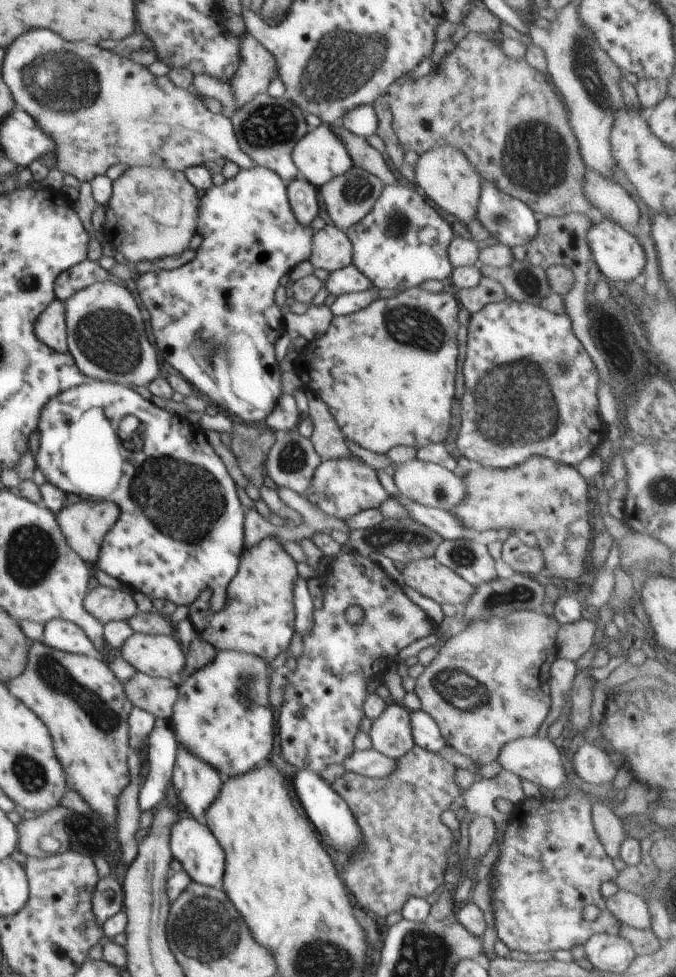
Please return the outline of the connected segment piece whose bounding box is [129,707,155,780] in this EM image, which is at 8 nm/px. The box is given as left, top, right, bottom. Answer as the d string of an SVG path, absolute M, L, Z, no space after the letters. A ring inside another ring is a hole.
M133 707L129 714L129 748L141 753L141 776L146 780L149 773L149 762L147 757L148 739L153 729L155 716Z

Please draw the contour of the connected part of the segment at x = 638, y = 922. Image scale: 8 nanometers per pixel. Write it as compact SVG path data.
M620 889L606 898L610 912L621 922L640 930L650 928L650 913L646 901L633 892Z

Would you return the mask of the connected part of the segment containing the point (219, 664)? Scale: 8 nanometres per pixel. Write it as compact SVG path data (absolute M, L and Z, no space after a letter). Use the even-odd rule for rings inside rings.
M222 649L208 664L193 672L177 688L177 699L170 718L171 727L178 745L190 749L200 760L210 763L220 776L226 778L241 775L270 754L274 748L274 710L268 701L270 692L270 662L261 656L239 651L238 649Z

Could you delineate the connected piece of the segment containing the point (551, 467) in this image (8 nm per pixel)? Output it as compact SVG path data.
M534 455L530 458L527 458L524 462L522 462L522 464L514 465L513 467L507 469L493 469L492 467L474 465L473 468L469 470L466 478L463 478L462 480L466 485L466 498L452 513L455 514L455 517L458 517L461 520L461 523L466 530L471 532L488 532L488 530L500 531L501 529L504 529L506 533L509 534L519 529L525 529L537 537L538 545L541 546L544 557L546 557L549 562L547 563L547 570L556 576L564 578L567 581L575 580L577 582L579 576L582 576L584 568L586 568L586 563L590 558L588 544L590 544L590 539L593 537L593 522L590 519L591 514L588 512L588 506L590 503L588 499L586 479L577 471L575 467L562 464L557 460L552 460L551 458L545 456Z

